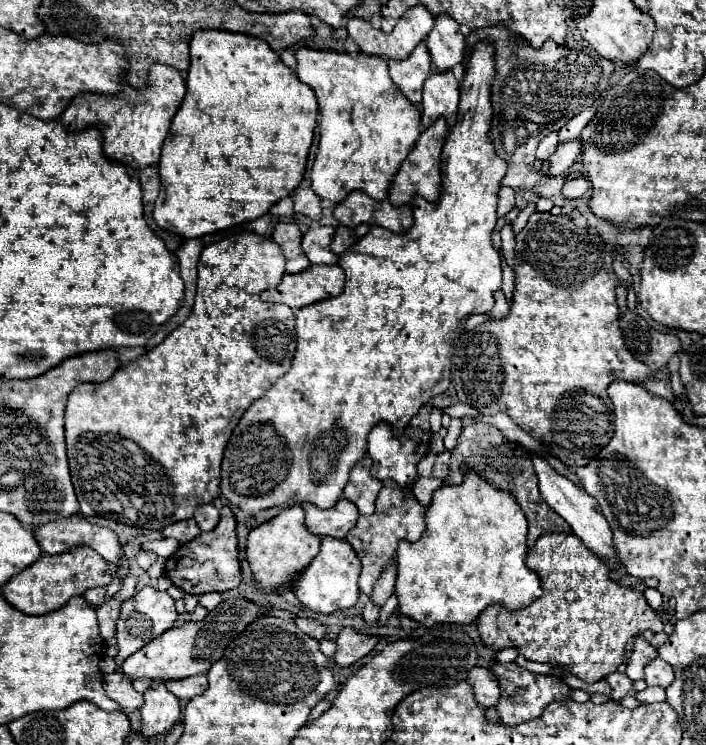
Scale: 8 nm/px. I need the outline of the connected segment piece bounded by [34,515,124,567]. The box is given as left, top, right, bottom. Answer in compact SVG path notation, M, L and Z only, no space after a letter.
M82 515L40 525L38 529L34 529L34 535L40 543L40 549L48 555L68 553L74 547L86 545L100 553L100 557L104 557L104 561L112 567L120 567L124 557L116 533L108 527L88 523Z

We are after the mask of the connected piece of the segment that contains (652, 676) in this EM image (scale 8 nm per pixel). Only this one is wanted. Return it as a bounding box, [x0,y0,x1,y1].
[646,657,674,687]

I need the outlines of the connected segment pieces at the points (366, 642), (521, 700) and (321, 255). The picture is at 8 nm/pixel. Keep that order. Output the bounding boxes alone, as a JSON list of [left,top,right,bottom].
[[334,627,378,667],[490,663,570,727],[302,225,338,265]]

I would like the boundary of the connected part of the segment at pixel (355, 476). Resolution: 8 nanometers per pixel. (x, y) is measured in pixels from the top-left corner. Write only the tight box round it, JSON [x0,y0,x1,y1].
[342,455,382,515]

